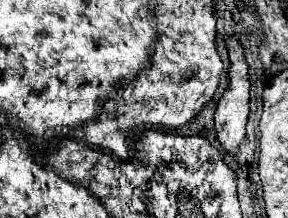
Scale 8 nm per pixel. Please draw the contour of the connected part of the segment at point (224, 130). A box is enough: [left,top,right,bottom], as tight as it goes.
[214,35,250,153]

